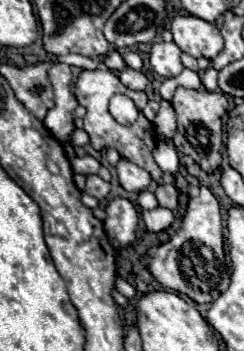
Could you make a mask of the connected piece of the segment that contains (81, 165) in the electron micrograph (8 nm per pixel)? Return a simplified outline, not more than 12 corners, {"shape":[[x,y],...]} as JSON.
{"shape":[[70,143],[64,150],[74,172],[98,174],[100,162],[96,158],[78,158]]}

